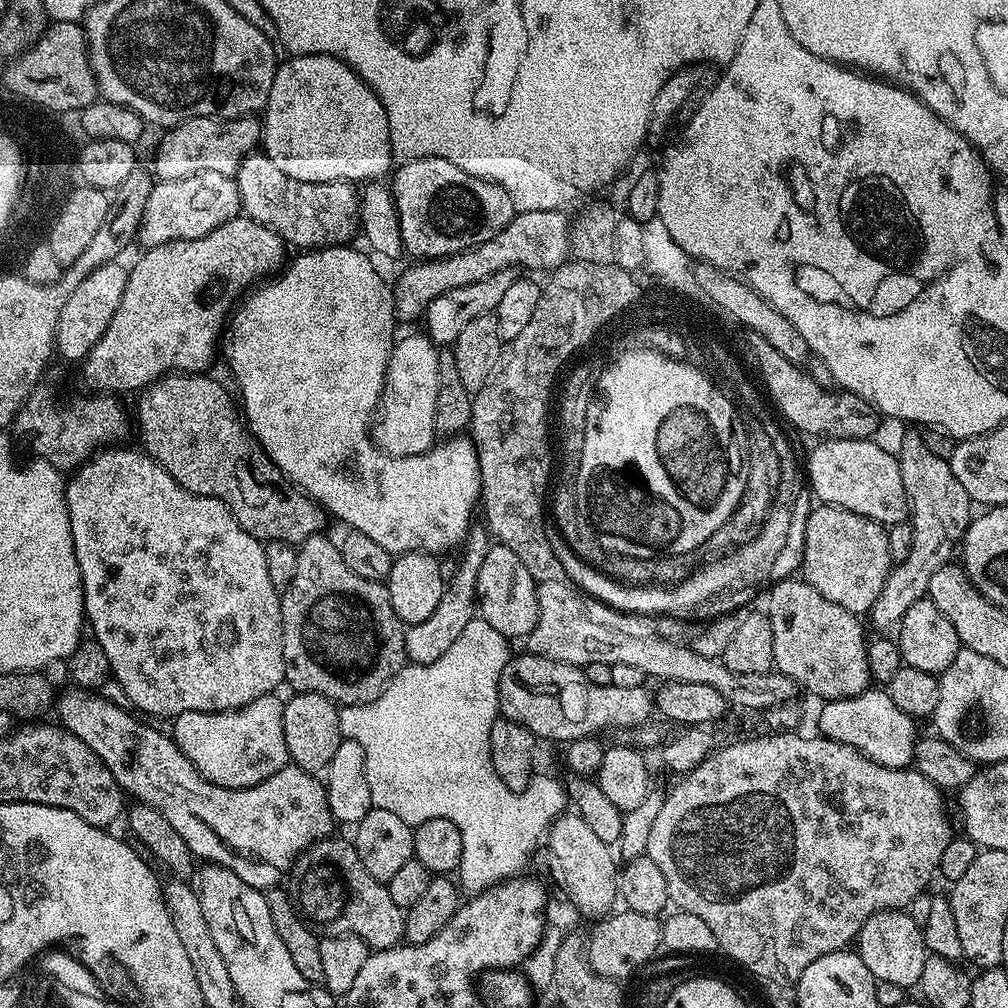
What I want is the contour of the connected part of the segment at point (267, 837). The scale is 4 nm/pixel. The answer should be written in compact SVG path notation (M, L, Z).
M75 686L69 689L69 692L64 692L61 696L59 693L54 704L55 715L60 715L59 723L70 734L82 738L82 742L86 742L86 746L90 746L90 750L94 750L94 754L102 758L106 770L114 774L121 792L133 801L154 806L154 810L158 810L158 814L162 814L162 818L166 818L166 822L170 822L170 826L178 830L178 835L185 840L186 846L190 846L192 855L201 861L221 864L223 868L234 870L234 874L238 874L242 882L267 890L277 887L281 883L280 879L283 876L285 879L286 874L291 873L292 865L301 852L307 852L311 844L327 840L333 835L334 821L327 790L319 784L321 781L317 777L296 764L285 764L282 770L278 770L278 774L266 778L266 782L258 786L223 788L197 772L190 758L182 754L182 750L167 731L159 732L158 729L143 724L148 722L137 718L127 707L119 708L114 701L100 696L104 694Z

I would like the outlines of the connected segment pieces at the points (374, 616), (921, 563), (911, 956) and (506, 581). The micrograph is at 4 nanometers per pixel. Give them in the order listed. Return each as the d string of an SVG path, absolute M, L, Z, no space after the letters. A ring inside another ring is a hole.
M317 534L309 536L303 544L299 545L296 554L296 573L294 582L283 589L280 597L280 617L282 618L282 642L284 643L284 678L287 687L292 687L293 693L313 692L322 694L326 698L336 701L337 705L346 704L365 704L370 702L374 697L388 685L396 676L401 668L405 667L406 657L404 655L404 628L400 623L398 614L394 614L394 606L390 606L390 594L387 587L381 581L367 580L359 574L354 574L346 562L342 562L342 554L335 543L332 544L327 540L327 535Z
M919 431L906 432L898 459L902 470L902 486L906 490L910 509L912 541L910 554L889 572L882 586L882 594L878 594L872 607L870 619L874 627L882 628L878 630L895 629L906 614L906 610L910 610L914 602L927 597L934 570L938 570L953 559L952 551L955 548L957 551L961 547L964 531L974 519L974 511L972 512L974 502L966 494L962 482L954 478L951 463L938 458L934 450L929 450L924 445L923 435Z
M889 910L871 916L860 931L858 951L862 962L866 962L866 970L870 970L875 980L894 982L894 986L902 986L906 990L919 985L922 966L926 966L926 958L930 955L922 929L904 910Z
M499 542L489 545L486 557L478 570L476 583L477 611L479 617L490 623L498 634L509 640L525 639L537 625L540 607L537 600L537 583L526 566L509 547Z

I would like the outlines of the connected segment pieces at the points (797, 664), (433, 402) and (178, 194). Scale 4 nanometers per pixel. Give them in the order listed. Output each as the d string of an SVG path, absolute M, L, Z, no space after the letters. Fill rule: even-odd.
M803 578L777 579L767 592L766 615L774 634L775 671L788 676L810 695L821 696L824 702L857 696L870 687L873 679L868 665L869 641L864 640L857 613L822 598Z
M427 335L408 336L405 340L395 341L387 357L388 369L382 372L382 391L378 405L378 415L374 420L374 439L376 447L389 456L420 456L428 452L437 439L434 410L438 406L438 348Z
M206 170L190 174L190 178L162 180L153 183L150 190L138 240L139 243L144 243L145 249L149 249L179 240L202 238L210 234L210 230L218 230L218 226L241 215L241 212L238 186L235 179L226 174L214 174L214 170Z

